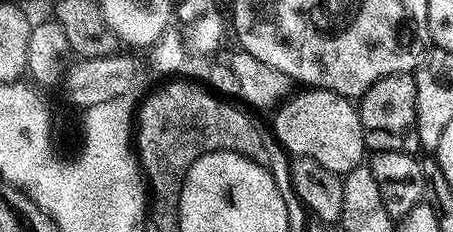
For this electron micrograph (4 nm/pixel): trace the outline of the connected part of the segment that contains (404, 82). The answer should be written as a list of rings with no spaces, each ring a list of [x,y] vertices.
[[[395,73],[378,79],[358,99],[364,143],[369,150],[385,153],[398,151],[413,155],[421,152],[416,126],[416,79],[412,73]]]

